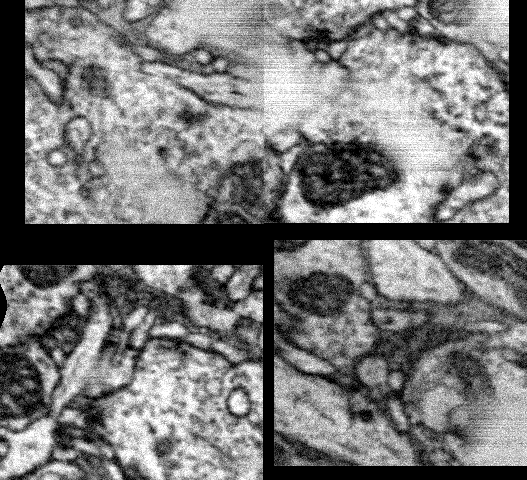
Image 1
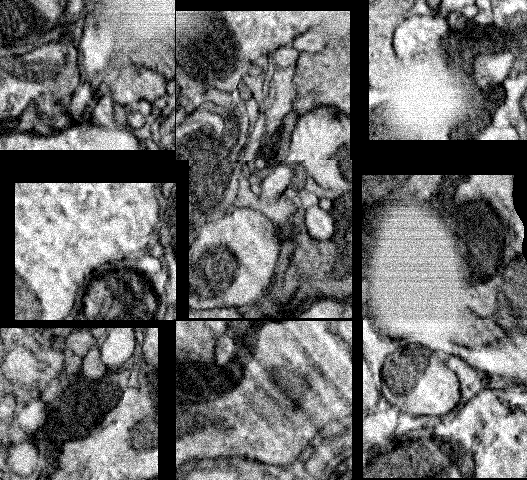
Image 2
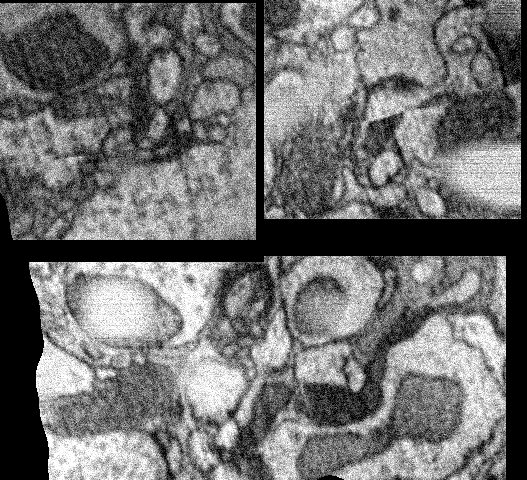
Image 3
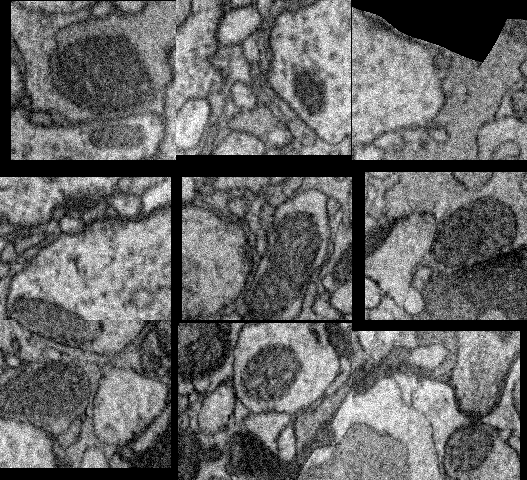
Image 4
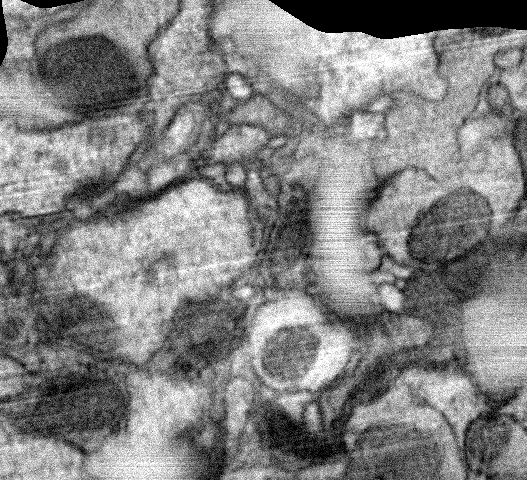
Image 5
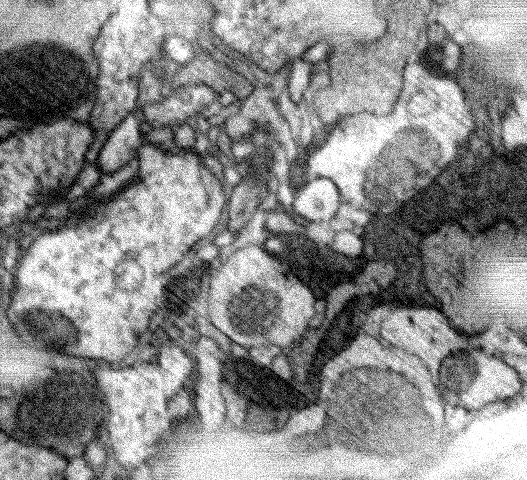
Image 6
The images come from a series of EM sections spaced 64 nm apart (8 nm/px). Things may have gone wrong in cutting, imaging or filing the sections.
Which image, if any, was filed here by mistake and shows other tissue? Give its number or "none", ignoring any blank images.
1

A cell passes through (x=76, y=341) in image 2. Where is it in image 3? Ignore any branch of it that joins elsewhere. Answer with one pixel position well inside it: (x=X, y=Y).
(x=259, y=351)

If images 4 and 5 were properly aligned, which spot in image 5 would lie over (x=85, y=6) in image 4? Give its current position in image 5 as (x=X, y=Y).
(x=61, y=10)

